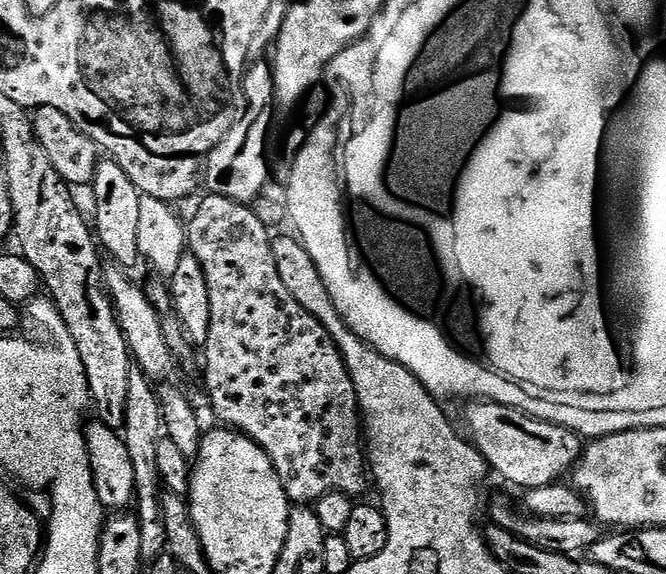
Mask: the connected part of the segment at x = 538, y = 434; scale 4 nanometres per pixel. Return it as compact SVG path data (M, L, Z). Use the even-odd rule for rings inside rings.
M469 404L472 405L464 412L464 424L468 427L467 435L471 443L480 451L493 473L497 472L506 483L513 484L519 490L550 486L563 481L580 461L580 433L562 424L539 420L537 416L530 416L527 412L520 412L505 404Z

